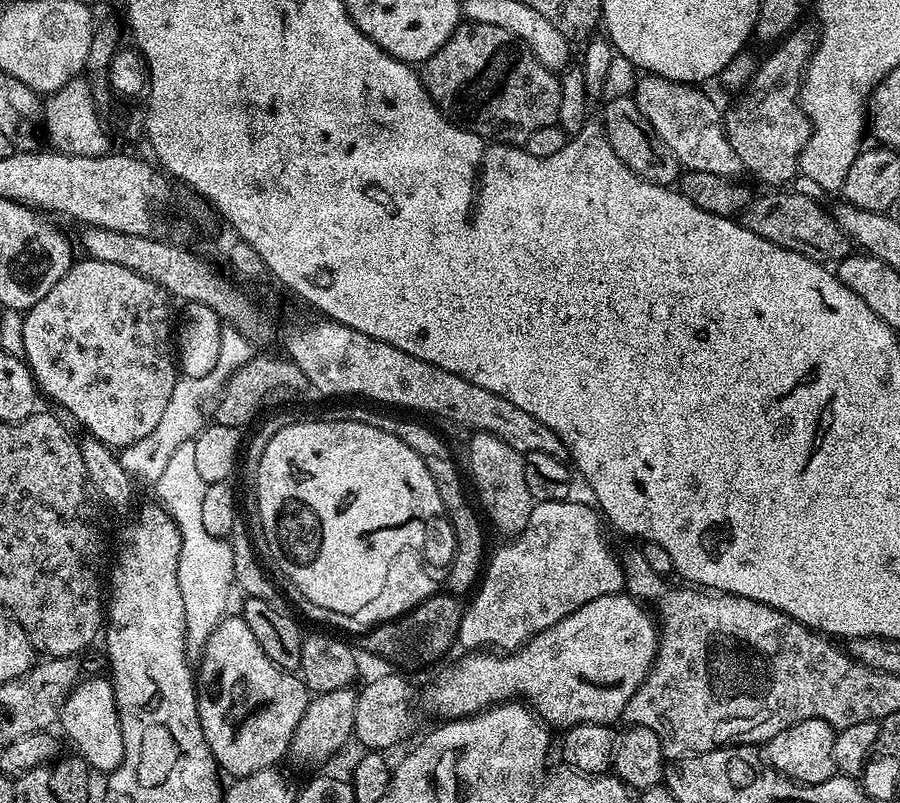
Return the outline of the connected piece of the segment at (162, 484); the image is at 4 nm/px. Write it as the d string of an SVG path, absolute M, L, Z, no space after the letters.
M191 440L183 442L178 450L174 451L170 462L167 463L166 470L154 483L157 496L155 499L160 507L168 513L168 517L176 523L180 535L180 557L178 558L176 577L178 578L178 590L182 590L182 606L186 610L186 634L184 638L188 659L192 662L199 661L210 634L220 625L220 621L229 611L228 599L231 598L232 592L234 593L234 581L236 579L236 553L233 545L227 539L212 536L210 530L206 530L206 525L202 522L202 494L205 487L202 477L198 474L198 457L194 455L194 446Z

